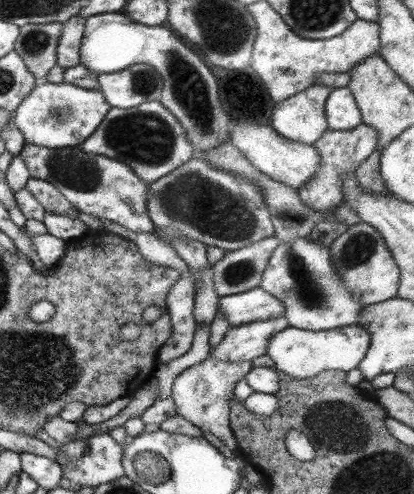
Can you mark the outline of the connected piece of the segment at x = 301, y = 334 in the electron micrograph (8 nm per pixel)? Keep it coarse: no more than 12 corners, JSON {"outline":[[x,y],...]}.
{"outline":[[288,325],[269,339],[275,370],[300,380],[347,373],[368,349],[361,325]]}

